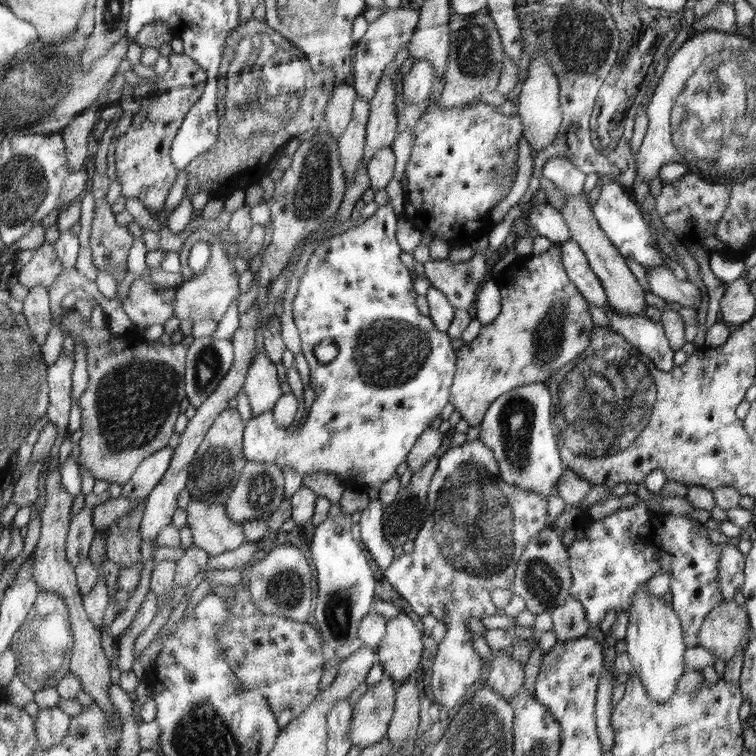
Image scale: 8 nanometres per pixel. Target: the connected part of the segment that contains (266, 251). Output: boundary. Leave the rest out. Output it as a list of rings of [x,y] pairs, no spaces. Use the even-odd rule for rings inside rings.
[[[324,124],[318,134],[300,143],[292,158],[292,164],[284,170],[282,179],[275,182],[274,196],[266,202],[271,210],[269,227],[273,230],[272,240],[260,252],[261,265],[257,274],[254,274],[252,289],[241,294],[237,300],[240,315],[255,304],[262,285],[268,287],[281,275],[299,242],[311,236],[312,232],[337,214],[346,196],[347,180],[340,161],[338,139],[327,132]]]

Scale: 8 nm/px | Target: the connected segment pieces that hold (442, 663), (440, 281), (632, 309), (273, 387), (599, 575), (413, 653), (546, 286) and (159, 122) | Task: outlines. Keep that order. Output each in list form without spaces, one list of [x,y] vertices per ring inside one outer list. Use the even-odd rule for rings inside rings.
[[[479,438],[475,441],[466,441],[463,445],[453,446],[439,458],[439,463],[427,493],[426,519],[418,531],[414,541],[414,549],[410,554],[401,554],[393,559],[389,568],[383,571],[384,578],[409,605],[417,616],[428,614],[446,625],[446,636],[437,646],[436,658],[431,666],[430,688],[433,700],[439,707],[449,712],[460,709],[468,696],[473,694],[476,680],[482,676],[482,668],[486,664],[484,658],[474,650],[466,622],[469,618],[480,618],[494,615],[497,619],[506,615],[515,617],[526,610],[524,600],[513,594],[508,605],[497,608],[490,597],[490,592],[495,588],[511,589],[515,582],[515,569],[518,561],[530,544],[531,540],[543,528],[547,527],[546,500],[536,496],[536,492],[526,492],[520,487],[504,483],[500,480],[503,476],[499,473],[498,461],[494,450]]]
[[[488,236],[476,244],[476,253],[465,262],[451,262],[449,259],[429,258],[424,264],[425,276],[432,287],[443,291],[455,308],[468,310],[476,300],[476,292],[485,281],[482,276],[486,272],[485,250]]]
[[[588,194],[563,195],[566,198],[566,204],[560,212],[571,229],[571,240],[579,243],[586,252],[587,261],[590,263],[591,269],[602,280],[603,286],[606,288],[607,302],[610,303],[609,307],[619,312],[622,316],[644,314],[647,308],[646,300],[644,299],[644,289],[642,289],[642,286],[626,265],[625,258],[619,253],[618,247],[614,245],[611,239],[607,237],[607,234],[599,227],[594,211],[590,210],[590,206],[586,202]]]
[[[264,348],[256,354],[255,361],[247,371],[247,379],[243,389],[250,401],[254,417],[266,411],[272,411],[276,400],[282,397],[282,390],[278,383],[277,369],[272,361],[266,357]]]
[[[643,502],[634,504],[626,509],[618,509],[608,517],[596,521],[584,519],[574,526],[576,538],[568,546],[570,555],[571,574],[574,584],[571,586],[571,596],[576,598],[584,607],[588,627],[599,625],[610,610],[628,611],[635,594],[641,586],[648,582],[658,572],[670,574],[670,605],[683,620],[684,638],[687,645],[698,650],[699,631],[707,616],[719,604],[725,601],[722,587],[719,586],[719,558],[721,548],[708,535],[700,531],[701,523],[688,513],[673,513],[664,510],[654,510]]]
[[[406,610],[400,612],[393,619],[387,619],[386,635],[377,646],[376,651],[383,672],[395,682],[396,686],[416,675],[420,664],[420,652],[422,652],[422,640],[420,638],[422,638],[422,632],[416,628],[414,620],[406,614]]]
[[[559,244],[552,245],[546,252],[542,254],[532,254],[531,256],[521,260],[520,265],[517,268],[512,268],[512,272],[509,277],[506,278],[506,282],[500,285],[501,292],[501,311],[498,316],[491,321],[490,324],[482,326],[478,337],[468,343],[464,343],[464,346],[459,350],[458,369],[456,370],[455,385],[452,386],[451,404],[455,407],[458,414],[462,419],[466,421],[469,427],[476,427],[483,423],[483,419],[487,415],[487,411],[491,409],[492,403],[503,397],[505,393],[509,393],[512,390],[519,389],[520,386],[530,385],[533,383],[548,382],[552,377],[555,377],[561,369],[564,369],[568,363],[575,361],[577,357],[580,357],[588,349],[591,344],[591,331],[594,329],[590,311],[589,302],[578,287],[570,279],[567,274],[566,268],[563,266],[563,253]]]
[[[172,53],[168,56],[169,69],[166,74],[157,76],[156,82],[141,78],[144,83],[134,87],[133,99],[139,112],[134,114],[133,121],[124,135],[115,142],[115,160],[117,180],[122,187],[125,198],[138,198],[149,212],[161,212],[172,188],[178,167],[171,158],[171,146],[196,101],[203,96],[207,86],[207,73],[190,55]],[[151,88],[155,91],[151,94]]]

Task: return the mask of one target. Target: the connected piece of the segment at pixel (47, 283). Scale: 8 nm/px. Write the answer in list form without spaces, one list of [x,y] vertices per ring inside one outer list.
[[[45,240],[42,245],[33,252],[32,259],[20,267],[15,273],[15,281],[23,284],[28,290],[42,285],[49,289],[56,278],[62,272],[61,260],[56,254],[52,242]]]

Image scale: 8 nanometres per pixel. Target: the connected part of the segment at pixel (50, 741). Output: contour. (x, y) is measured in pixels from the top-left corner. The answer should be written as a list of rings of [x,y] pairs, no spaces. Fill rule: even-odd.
[[[60,707],[42,708],[36,718],[36,732],[42,749],[58,746],[68,734],[71,716]]]

